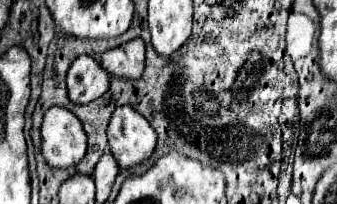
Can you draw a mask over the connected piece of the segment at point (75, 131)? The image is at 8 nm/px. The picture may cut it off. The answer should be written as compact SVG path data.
M51 107L41 125L41 155L53 169L77 165L87 149L81 121L63 107Z

